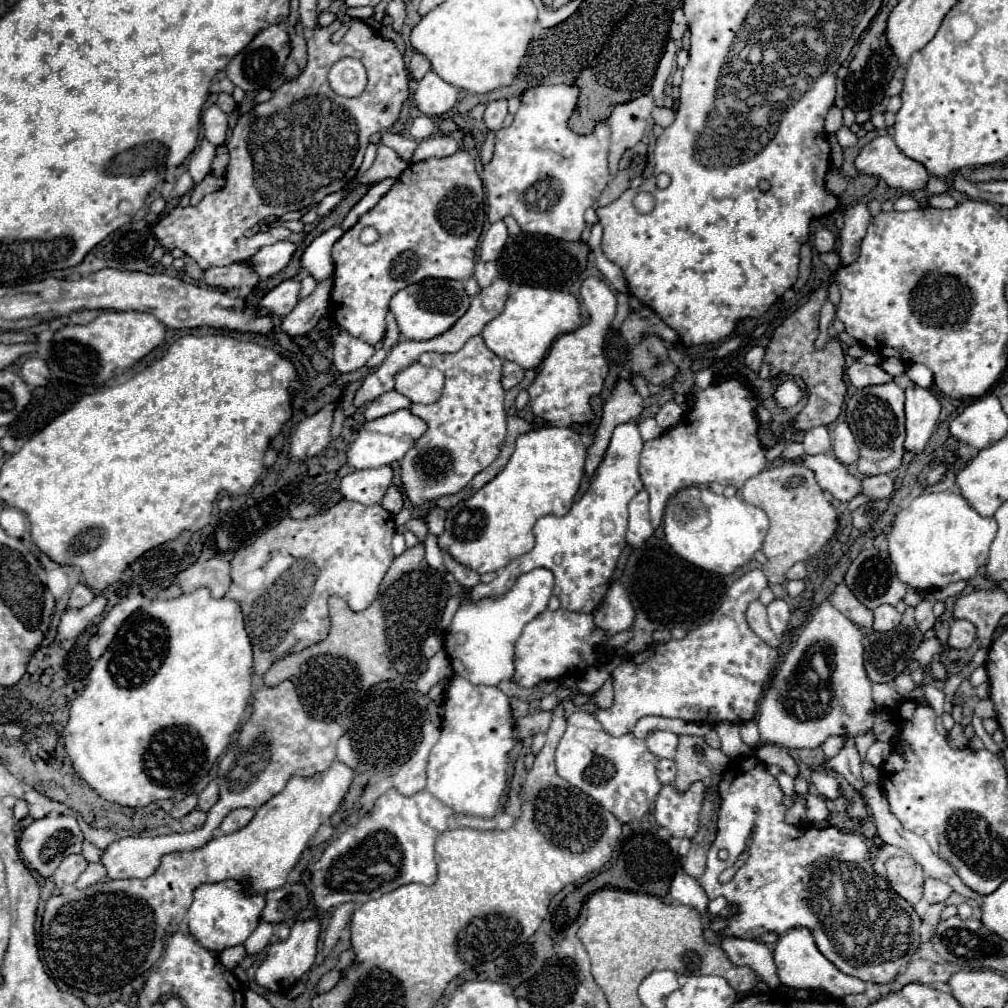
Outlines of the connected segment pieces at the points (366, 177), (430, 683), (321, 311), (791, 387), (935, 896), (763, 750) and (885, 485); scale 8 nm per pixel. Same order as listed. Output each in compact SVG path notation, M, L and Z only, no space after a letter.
M384 143L378 145L378 151L376 151L376 161L374 165L364 173L364 175L358 175L358 185L374 185L374 183L380 183L382 179L386 177L392 177L392 179L398 179L400 173L408 167L410 163L402 161L390 147L386 147Z
M442 649L428 661L428 669L416 681L416 687L418 687L420 693L428 693L430 687L434 687L436 683L442 681L442 677L450 677L450 675L452 675L452 665L450 665L450 659L448 659L446 651Z
M332 277L324 281L324 285L318 285L310 297L300 299L296 307L282 319L280 329L290 337L306 335L308 331L312 331L318 319L328 313L330 291L332 291Z
M786 379L786 381L782 381L776 387L776 391L774 391L772 397L774 397L774 401L776 401L778 407L788 409L788 407L796 405L802 399L802 395L804 395L804 389L800 389L794 379Z
M926 879L924 881L924 899L928 903L944 901L950 893L952 893L952 887L944 885L944 881L936 881L936 879Z
M762 745L762 747L756 751L756 755L758 755L764 763L776 763L776 765L780 765L780 767L784 769L784 773L788 773L788 775L792 775L792 777L798 773L796 761L794 761L784 749L778 749L776 745Z
M872 475L862 481L860 495L870 499L888 499L894 493L894 481L888 475Z

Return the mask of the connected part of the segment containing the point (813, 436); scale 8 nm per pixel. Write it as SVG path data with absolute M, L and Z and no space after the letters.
M814 427L810 431L804 433L804 451L808 455L816 455L816 453L826 453L830 449L830 435L826 427Z

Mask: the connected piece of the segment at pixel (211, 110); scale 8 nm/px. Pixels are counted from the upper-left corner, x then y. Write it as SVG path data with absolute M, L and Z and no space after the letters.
M212 105L204 111L202 125L204 125L204 131L206 131L206 139L210 143L214 143L216 147L224 143L226 129L228 129L228 115L218 105Z

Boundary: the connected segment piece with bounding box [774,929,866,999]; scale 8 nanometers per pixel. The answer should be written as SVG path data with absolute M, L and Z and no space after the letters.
M790 929L788 933L780 935L774 949L774 963L776 963L776 975L780 983L792 989L824 989L832 997L844 999L850 993L862 993L866 987L864 981L838 971L836 965L830 963L816 949L816 943L812 941L812 933L808 933L808 929Z

